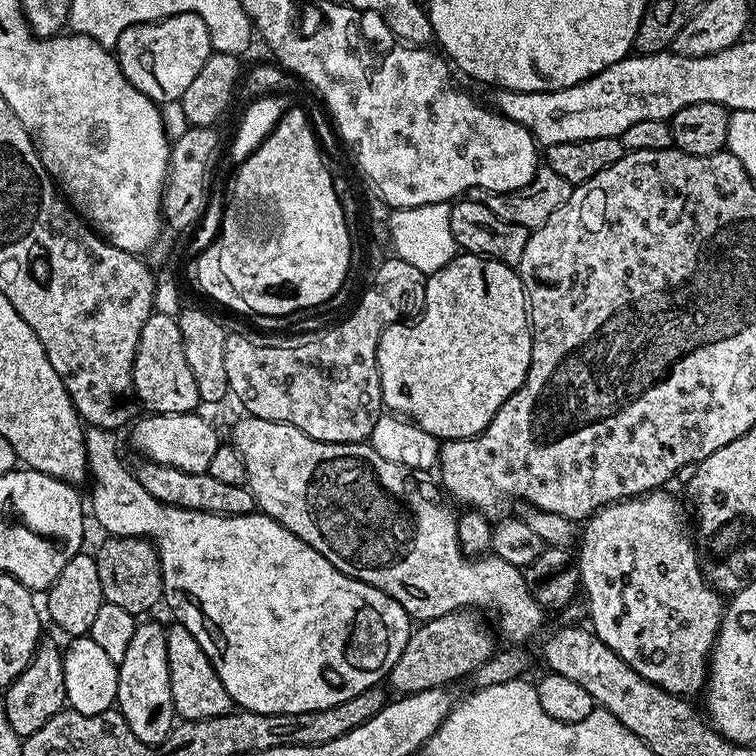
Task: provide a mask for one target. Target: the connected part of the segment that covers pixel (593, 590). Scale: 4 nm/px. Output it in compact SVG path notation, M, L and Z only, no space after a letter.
M653 490L608 504L583 521L578 536L578 567L582 596L588 599L591 630L647 682L688 698L691 692L705 687L712 644L726 604L721 593L704 579L696 545L693 537L684 533L683 520L684 512L668 490Z

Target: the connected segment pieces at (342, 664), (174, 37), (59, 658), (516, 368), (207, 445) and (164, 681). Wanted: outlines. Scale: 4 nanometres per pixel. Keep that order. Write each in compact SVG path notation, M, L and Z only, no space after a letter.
M89 427L86 432L88 442L88 470L90 485L92 484L92 504L90 500L90 512L96 515L96 520L105 528L108 536L143 536L152 541L156 546L156 552L160 556L160 569L162 570L162 582L164 583L163 603L168 604L172 611L171 619L177 624L186 626L190 634L194 634L194 642L202 646L206 658L214 666L218 678L222 678L222 686L226 686L226 694L230 694L233 705L245 712L257 712L258 714L306 714L326 710L330 706L338 706L358 694L362 694L368 688L375 688L391 672L394 662L406 650L406 642L412 634L413 621L408 611L394 598L390 598L382 590L370 586L361 580L350 578L342 574L318 550L314 550L302 538L298 538L290 530L286 530L274 518L264 515L257 510L245 516L223 516L213 512L199 512L189 508L179 508L158 502L138 482L135 471L124 465L120 452L116 449L115 431L107 428Z
M171 16L165 20L151 20L145 24L130 26L118 38L114 49L116 60L120 64L122 74L146 98L163 105L171 100L179 100L186 86L194 82L198 70L206 66L212 56L210 30L206 30L206 22L197 16Z
M48 638L41 639L36 647L34 658L26 670L11 684L3 689L2 703L6 706L6 718L20 737L34 734L34 730L42 730L54 714L65 707L64 698L64 653L61 645Z
M457 254L448 264L427 277L424 289L426 290L424 309L411 322L391 324L378 342L378 374L382 386L384 408L389 413L399 414L411 420L440 442L471 440L473 436L486 430L486 426L490 426L490 422L494 418L494 414L498 414L502 402L506 402L506 398L510 398L510 394L514 394L524 384L528 367L532 361L532 325L528 322L528 299L524 297L520 273L515 267L504 264L501 260L489 260L486 256Z
M196 412L182 414L144 414L131 425L132 444L141 452L141 457L162 466L174 466L187 472L206 472L214 450L222 443L222 436L208 420L203 420Z
M145 619L137 623L130 647L118 665L118 694L115 707L134 730L134 738L147 744L161 744L169 736L177 719L174 698L170 694L170 666L166 658L165 625Z

